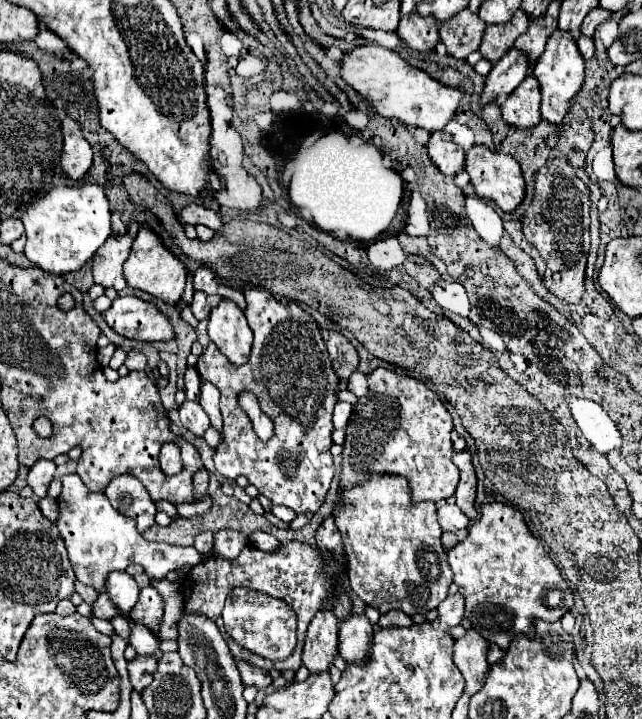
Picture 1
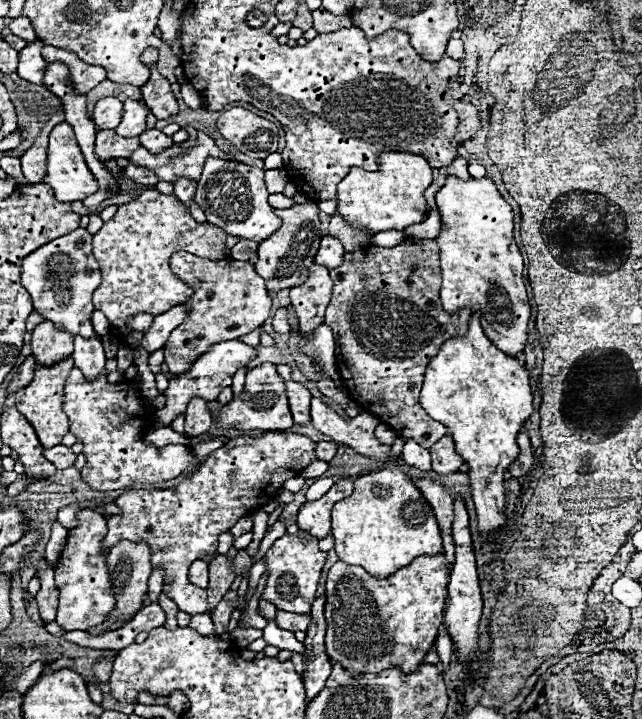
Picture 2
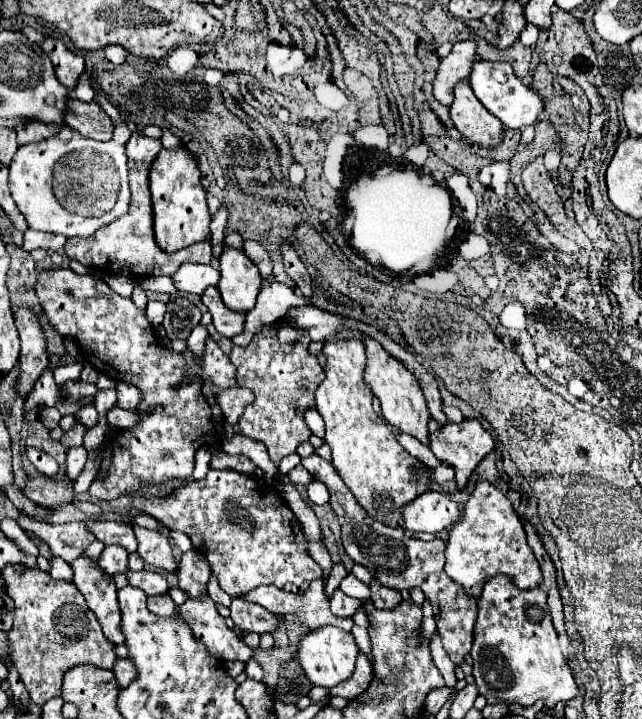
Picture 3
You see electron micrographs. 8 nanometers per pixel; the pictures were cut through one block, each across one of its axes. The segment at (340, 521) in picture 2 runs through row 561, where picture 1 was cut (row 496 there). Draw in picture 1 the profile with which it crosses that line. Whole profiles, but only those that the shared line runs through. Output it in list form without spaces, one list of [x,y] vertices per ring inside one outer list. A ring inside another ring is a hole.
[[[374,474],[370,476],[370,480],[364,480],[362,484],[356,484],[354,488],[350,490],[344,490],[342,492],[342,500],[338,504],[338,510],[334,514],[334,524],[338,526],[340,534],[342,534],[342,540],[344,540],[344,548],[346,548],[346,554],[348,554],[348,578],[350,578],[350,588],[372,608],[376,608],[378,612],[388,612],[392,608],[396,610],[402,610],[406,612],[408,616],[414,616],[418,612],[424,612],[424,610],[432,610],[436,608],[446,596],[448,596],[448,586],[452,584],[452,572],[448,568],[448,562],[446,562],[446,552],[442,548],[442,542],[440,542],[440,526],[436,522],[436,504],[434,502],[418,502],[414,504],[412,498],[410,498],[410,486],[408,486],[408,480],[404,476],[390,476],[390,474]]]

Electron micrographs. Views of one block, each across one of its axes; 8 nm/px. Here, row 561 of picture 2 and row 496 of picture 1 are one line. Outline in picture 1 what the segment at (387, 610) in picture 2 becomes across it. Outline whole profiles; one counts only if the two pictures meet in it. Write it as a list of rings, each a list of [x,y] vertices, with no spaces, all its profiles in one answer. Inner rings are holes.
[[[376,368],[374,372],[368,374],[368,392],[364,398],[358,400],[354,406],[354,412],[350,416],[350,422],[346,426],[346,442],[344,442],[344,452],[342,452],[342,476],[340,476],[340,492],[346,488],[352,488],[354,484],[360,484],[366,480],[368,472],[378,474],[378,472],[390,472],[398,476],[406,476],[410,480],[412,488],[412,500],[414,502],[424,502],[424,500],[446,500],[448,496],[454,494],[458,486],[458,468],[454,468],[452,462],[452,416],[424,382],[414,380],[404,374],[396,374],[390,368]]]

